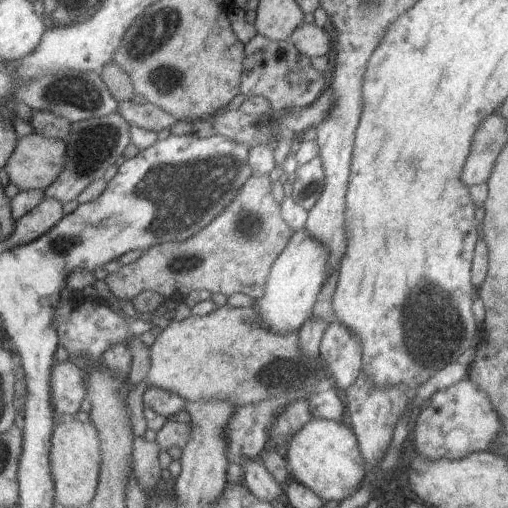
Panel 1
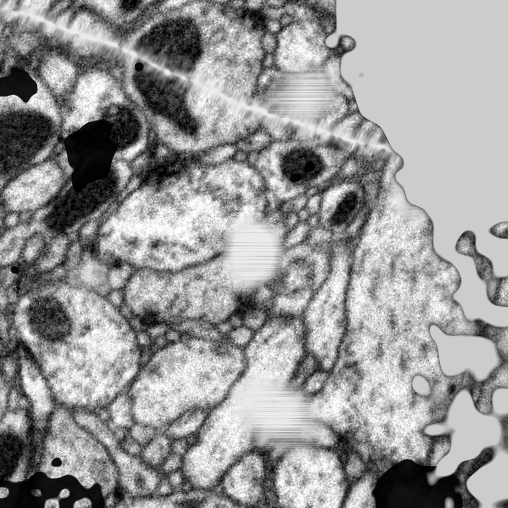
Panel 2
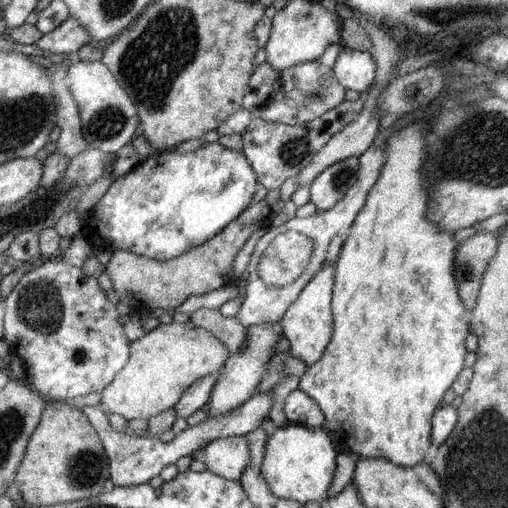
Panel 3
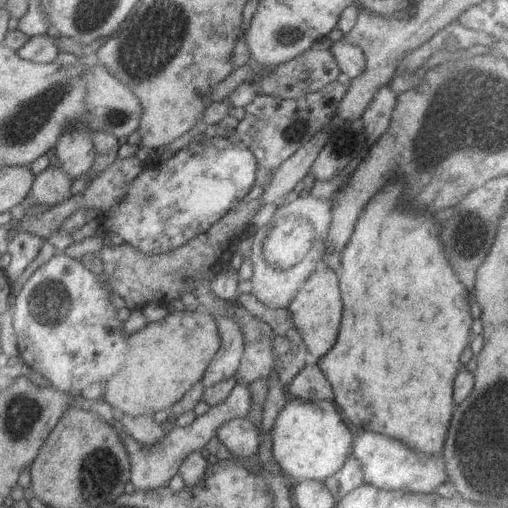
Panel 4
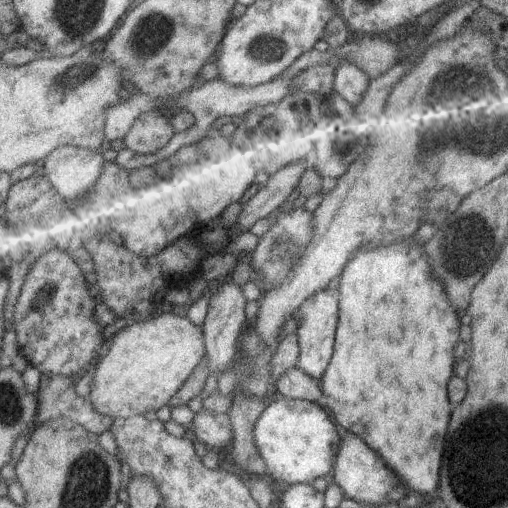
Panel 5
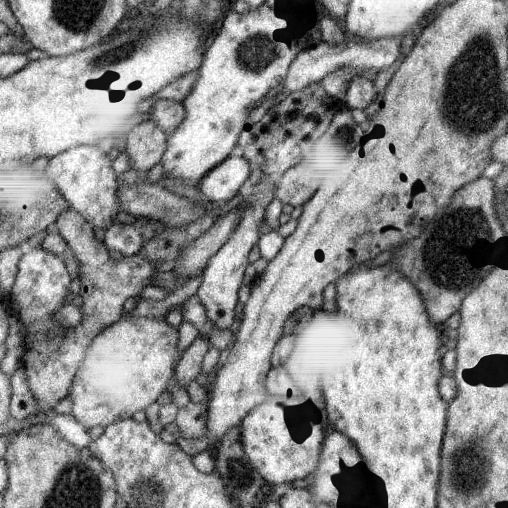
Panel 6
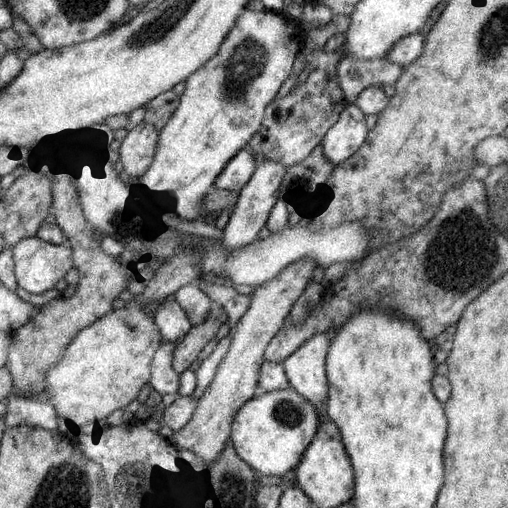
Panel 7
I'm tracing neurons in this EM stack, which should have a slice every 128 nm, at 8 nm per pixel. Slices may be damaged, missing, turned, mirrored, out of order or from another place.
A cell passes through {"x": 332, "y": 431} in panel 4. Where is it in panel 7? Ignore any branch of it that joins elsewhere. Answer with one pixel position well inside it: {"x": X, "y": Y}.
{"x": 271, "y": 433}

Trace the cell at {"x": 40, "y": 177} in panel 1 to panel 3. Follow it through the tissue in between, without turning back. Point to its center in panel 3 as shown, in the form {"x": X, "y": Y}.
{"x": 13, "y": 182}

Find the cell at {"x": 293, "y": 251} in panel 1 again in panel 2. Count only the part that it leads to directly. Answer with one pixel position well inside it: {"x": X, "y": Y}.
{"x": 229, "y": 433}

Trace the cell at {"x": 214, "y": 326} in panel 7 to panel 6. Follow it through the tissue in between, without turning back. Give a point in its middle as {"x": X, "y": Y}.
{"x": 190, "y": 365}

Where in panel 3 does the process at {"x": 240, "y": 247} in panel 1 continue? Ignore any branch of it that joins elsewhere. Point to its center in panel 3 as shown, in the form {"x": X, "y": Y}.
{"x": 144, "y": 283}

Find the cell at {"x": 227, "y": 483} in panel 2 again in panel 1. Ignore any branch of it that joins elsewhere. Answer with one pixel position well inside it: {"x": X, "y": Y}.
{"x": 257, "y": 477}

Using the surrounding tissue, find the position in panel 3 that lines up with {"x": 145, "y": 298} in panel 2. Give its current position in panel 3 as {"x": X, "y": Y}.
{"x": 135, "y": 284}

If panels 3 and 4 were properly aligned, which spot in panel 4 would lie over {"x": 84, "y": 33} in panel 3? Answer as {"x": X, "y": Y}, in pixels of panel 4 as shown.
{"x": 73, "y": 29}

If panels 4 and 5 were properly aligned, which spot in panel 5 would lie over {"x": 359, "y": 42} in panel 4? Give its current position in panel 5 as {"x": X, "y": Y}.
{"x": 349, "y": 52}

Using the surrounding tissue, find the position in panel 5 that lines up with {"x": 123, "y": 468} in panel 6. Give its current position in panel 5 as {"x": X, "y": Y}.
{"x": 130, "y": 466}

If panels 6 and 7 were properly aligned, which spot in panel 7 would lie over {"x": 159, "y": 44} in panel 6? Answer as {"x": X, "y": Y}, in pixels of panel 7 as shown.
{"x": 169, "y": 37}

